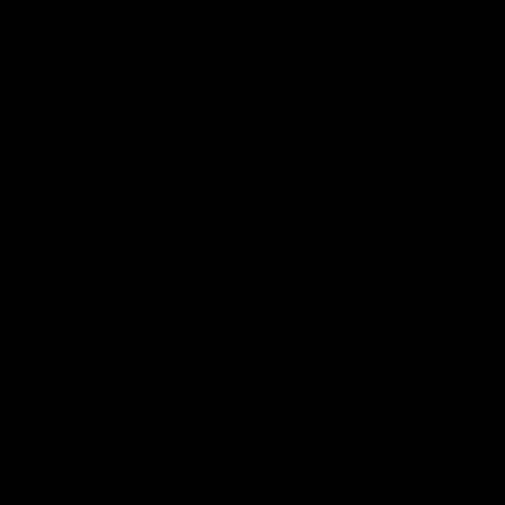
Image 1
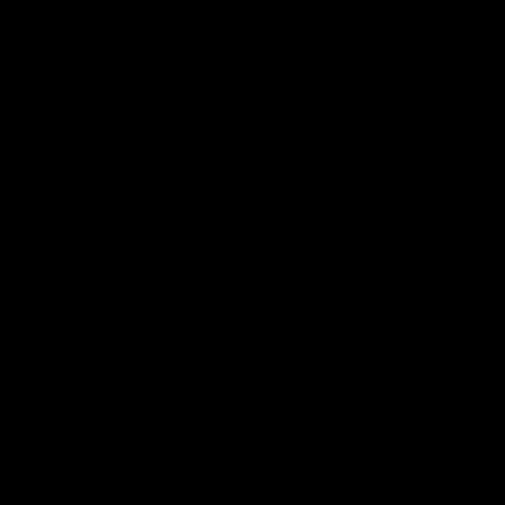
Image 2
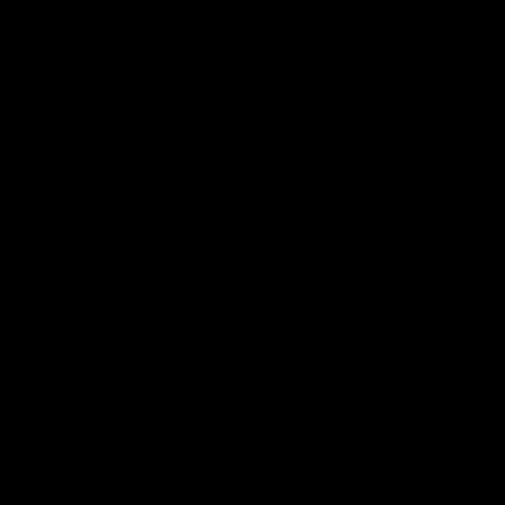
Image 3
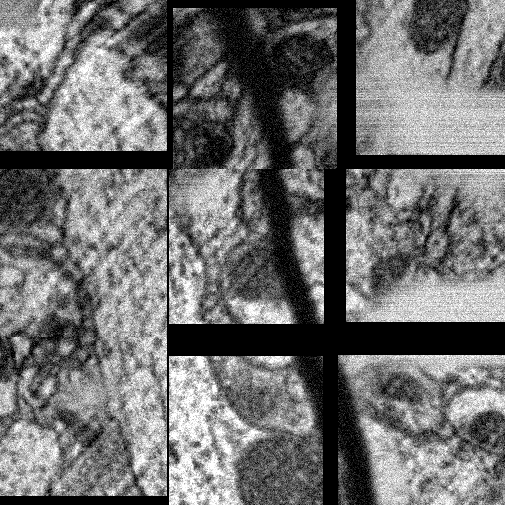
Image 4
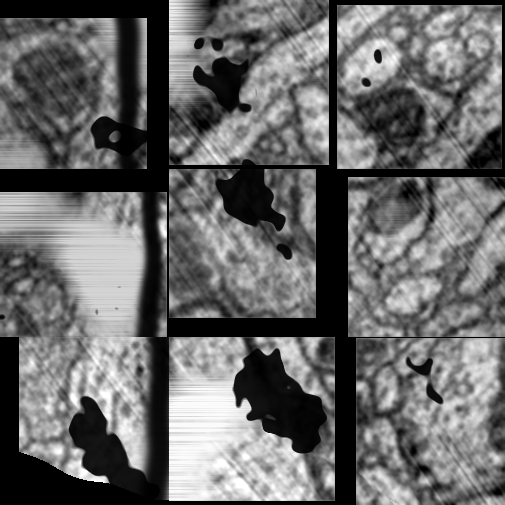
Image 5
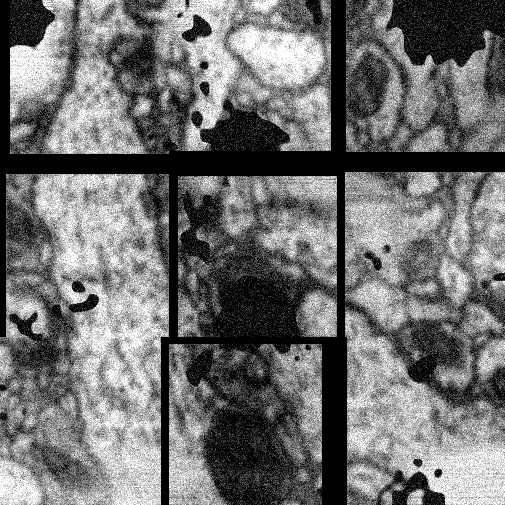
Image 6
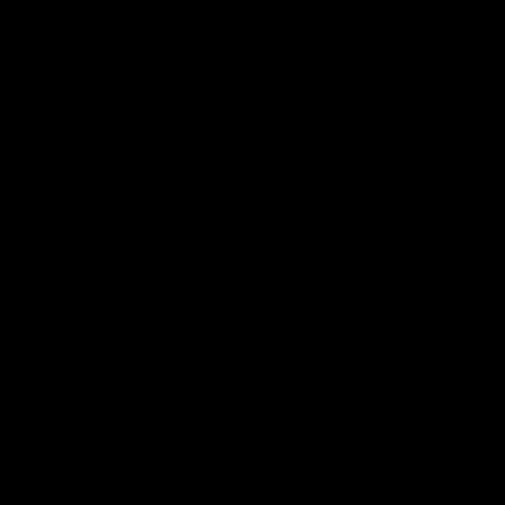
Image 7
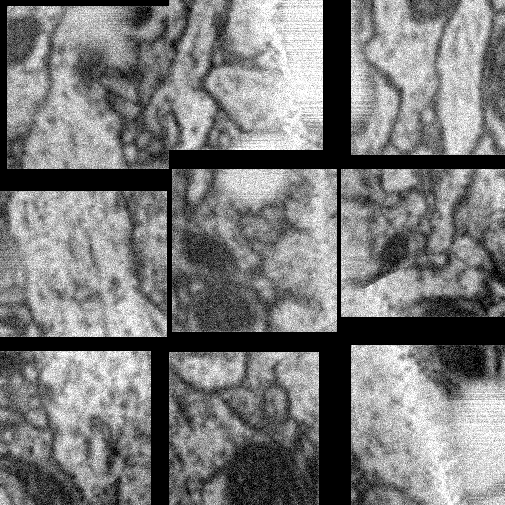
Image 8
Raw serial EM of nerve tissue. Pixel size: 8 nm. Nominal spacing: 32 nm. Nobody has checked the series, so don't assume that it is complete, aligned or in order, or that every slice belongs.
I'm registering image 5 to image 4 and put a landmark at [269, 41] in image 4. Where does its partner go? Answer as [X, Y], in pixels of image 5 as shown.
[390, 86]

